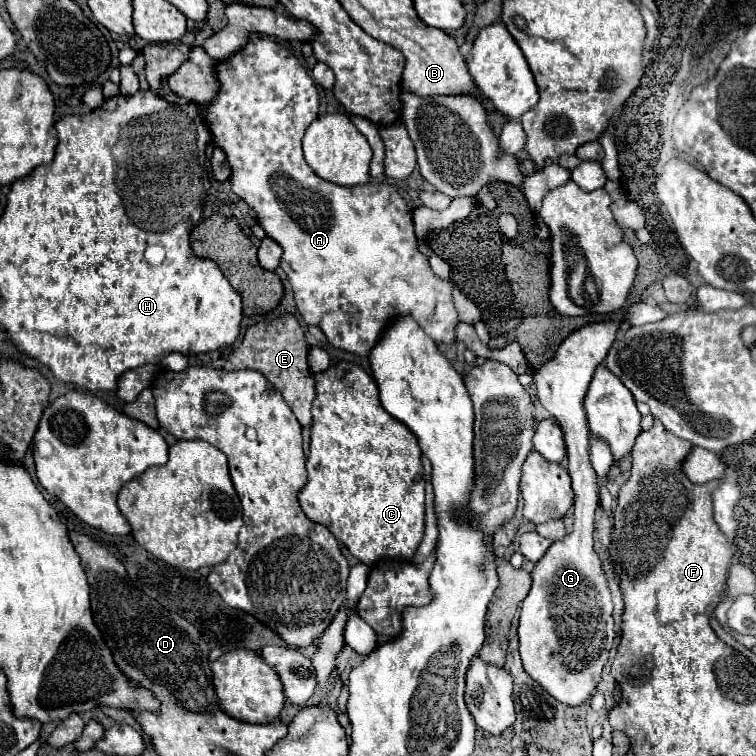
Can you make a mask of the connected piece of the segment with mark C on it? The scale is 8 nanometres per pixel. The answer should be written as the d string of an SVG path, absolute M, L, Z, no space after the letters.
M336 362L328 370L314 374L316 400L312 404L312 442L306 462L308 482L300 490L298 500L304 514L326 526L338 542L342 542L352 556L364 564L380 558L412 560L424 536L424 468L422 450L416 436L400 420L390 416L378 396L376 382L370 374L352 362Z

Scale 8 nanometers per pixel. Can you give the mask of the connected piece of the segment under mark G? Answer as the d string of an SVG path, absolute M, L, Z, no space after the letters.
M596 322L572 332L560 344L554 360L532 374L538 402L558 420L568 454L568 472L574 488L574 528L564 540L554 542L532 570L532 590L520 610L520 658L524 670L556 700L570 706L584 704L610 656L614 644L612 600L600 558L594 552L594 512L600 504L596 474L588 462L588 424L582 400L596 366L606 358L620 322Z

